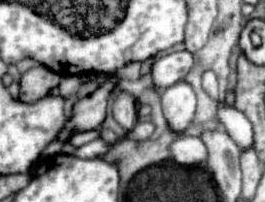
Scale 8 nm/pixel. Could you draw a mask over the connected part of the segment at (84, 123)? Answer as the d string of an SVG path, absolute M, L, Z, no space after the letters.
M105 79L105 83L93 91L91 95L79 99L75 105L73 105L73 111L71 111L71 119L67 121L67 125L63 127L63 133L59 133L59 141L69 141L73 133L83 133L83 131L91 131L91 129L97 129L101 127L103 119L105 117L105 107L107 107L107 99L109 99L109 93L113 89L113 79Z

